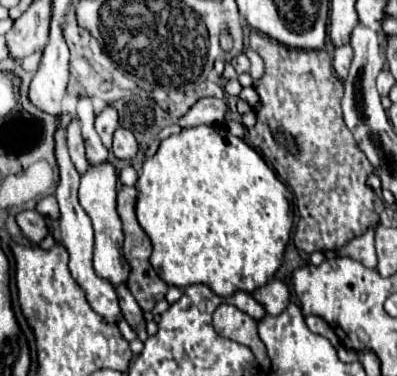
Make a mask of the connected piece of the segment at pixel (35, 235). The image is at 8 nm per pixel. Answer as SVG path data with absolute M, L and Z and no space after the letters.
M22 211L16 215L16 221L18 221L22 233L28 235L34 243L42 243L44 237L48 235L46 219L38 211Z

